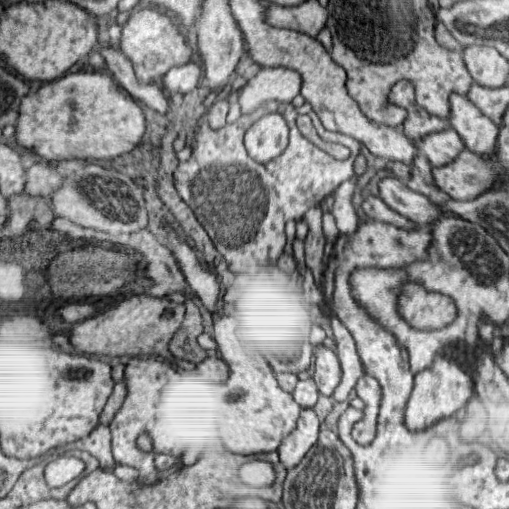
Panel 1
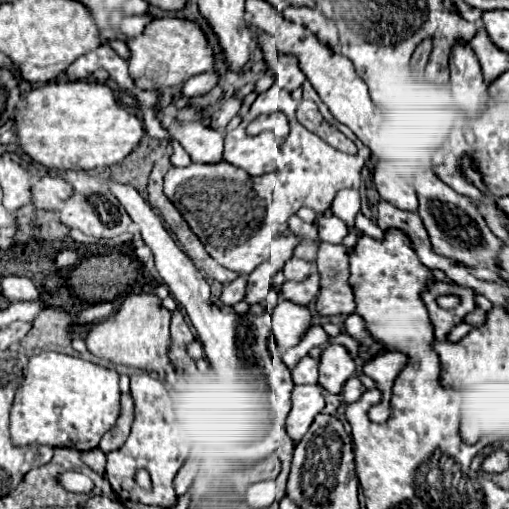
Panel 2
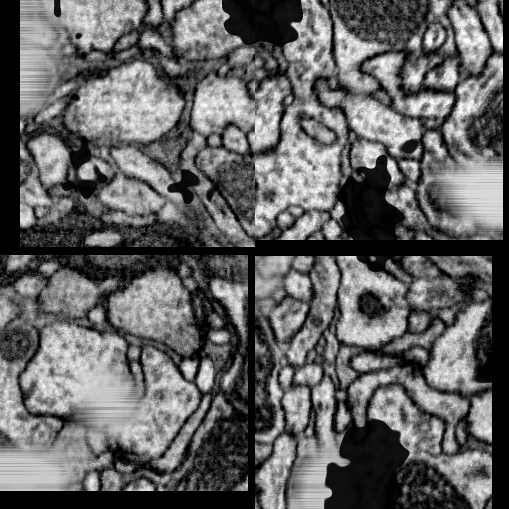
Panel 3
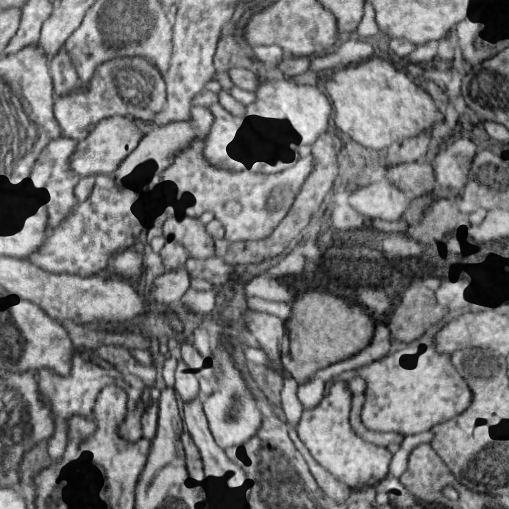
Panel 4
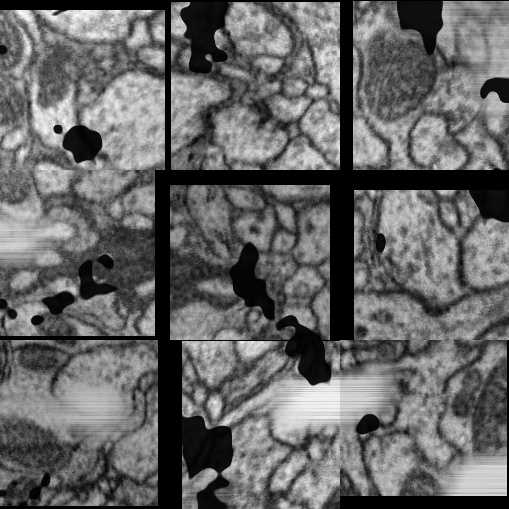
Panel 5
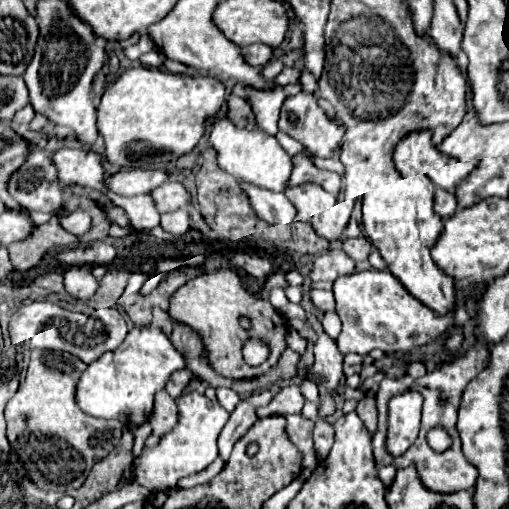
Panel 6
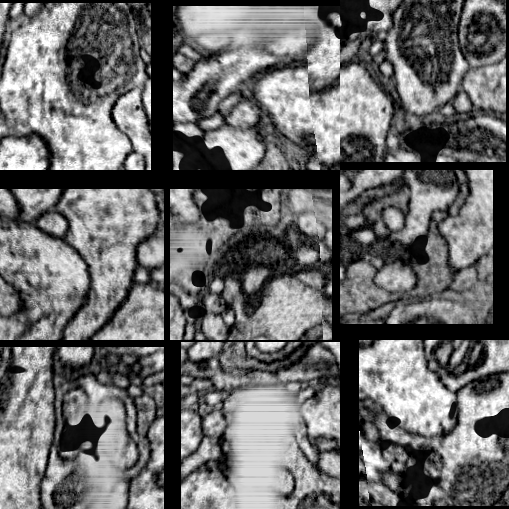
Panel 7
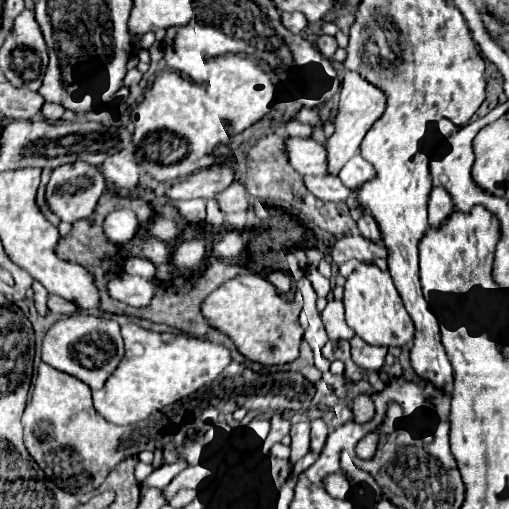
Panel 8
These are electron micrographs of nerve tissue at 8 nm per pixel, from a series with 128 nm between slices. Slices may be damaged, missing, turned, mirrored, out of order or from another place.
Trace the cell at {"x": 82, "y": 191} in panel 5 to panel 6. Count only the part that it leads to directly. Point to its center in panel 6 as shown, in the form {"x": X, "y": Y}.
{"x": 127, "y": 183}

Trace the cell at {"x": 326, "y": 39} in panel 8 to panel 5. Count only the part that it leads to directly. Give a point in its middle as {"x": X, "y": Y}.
{"x": 294, "y": 87}

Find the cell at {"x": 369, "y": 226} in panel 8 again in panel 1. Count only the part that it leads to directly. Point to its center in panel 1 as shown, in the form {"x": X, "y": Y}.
{"x": 287, "y": 264}

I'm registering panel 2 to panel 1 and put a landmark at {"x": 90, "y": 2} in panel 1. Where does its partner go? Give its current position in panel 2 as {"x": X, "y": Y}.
{"x": 72, "y": 8}

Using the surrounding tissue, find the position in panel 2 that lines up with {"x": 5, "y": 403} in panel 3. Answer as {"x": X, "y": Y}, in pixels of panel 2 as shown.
{"x": 6, "y": 426}

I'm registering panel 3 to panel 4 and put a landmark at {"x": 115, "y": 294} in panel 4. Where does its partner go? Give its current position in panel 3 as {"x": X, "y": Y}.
{"x": 378, "y": 299}

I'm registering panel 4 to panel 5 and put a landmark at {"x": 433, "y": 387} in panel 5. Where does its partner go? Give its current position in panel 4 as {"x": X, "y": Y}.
{"x": 79, "y": 398}

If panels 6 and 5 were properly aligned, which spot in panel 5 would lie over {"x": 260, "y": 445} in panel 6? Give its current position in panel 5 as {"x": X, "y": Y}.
{"x": 246, "y": 450}

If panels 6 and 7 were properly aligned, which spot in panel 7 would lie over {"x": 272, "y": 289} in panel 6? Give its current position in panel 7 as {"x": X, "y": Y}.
{"x": 247, "y": 302}

